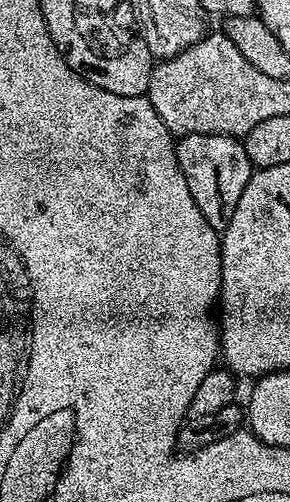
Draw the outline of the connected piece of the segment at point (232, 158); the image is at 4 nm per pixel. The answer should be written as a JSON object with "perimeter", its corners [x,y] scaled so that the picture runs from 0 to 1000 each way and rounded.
{"perimeter":[[[655,267],[607,279],[607,313],[628,347],[641,347],[641,371],[655,371],[655,386],[669,386],[683,418],[697,418],[697,434],[769,466],[793,450],[793,434],[807,434],[821,394],[834,394],[834,378],[848,378],[848,363],[862,363],[876,341],[838,285],[810,271]]]}

